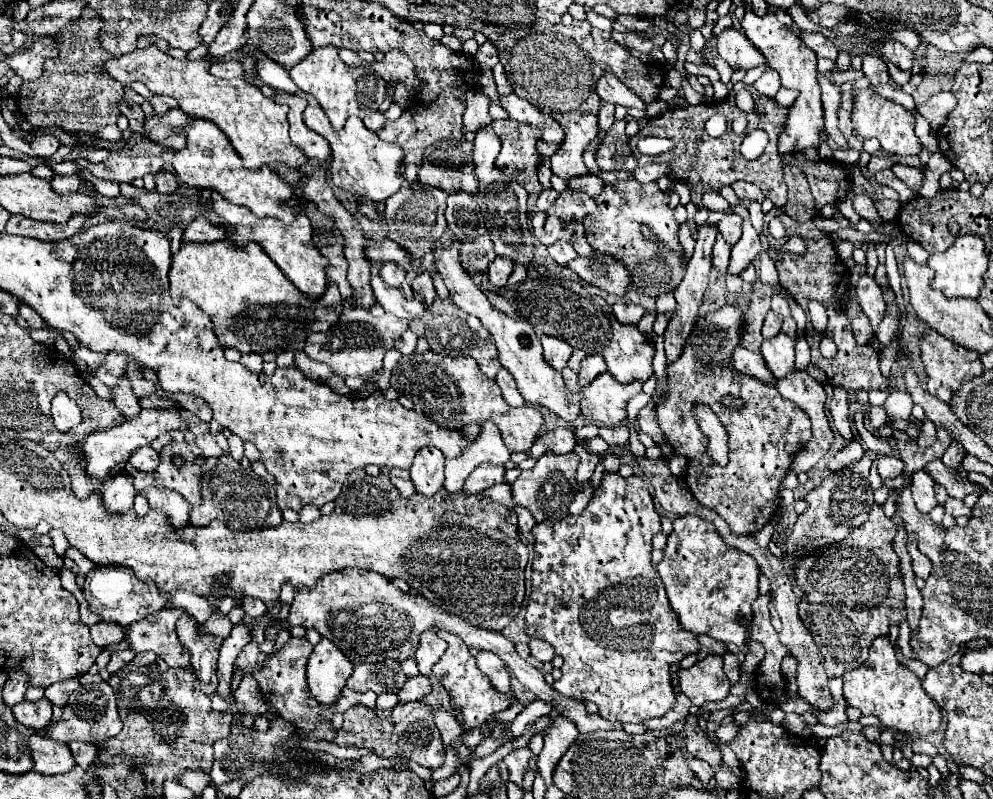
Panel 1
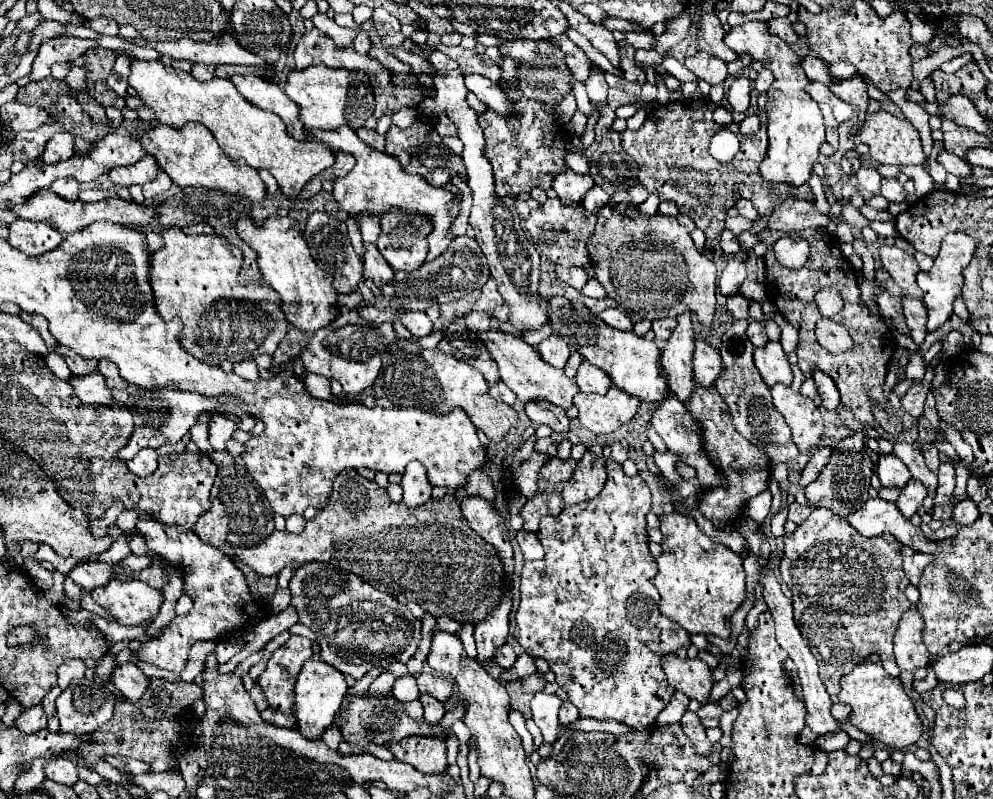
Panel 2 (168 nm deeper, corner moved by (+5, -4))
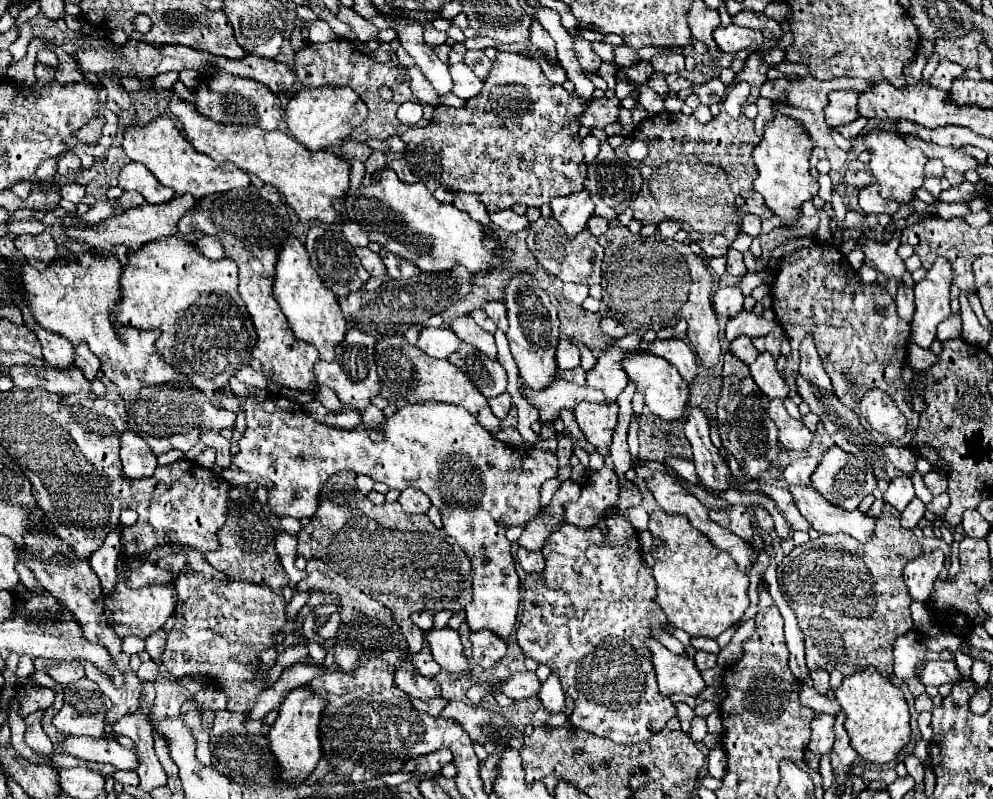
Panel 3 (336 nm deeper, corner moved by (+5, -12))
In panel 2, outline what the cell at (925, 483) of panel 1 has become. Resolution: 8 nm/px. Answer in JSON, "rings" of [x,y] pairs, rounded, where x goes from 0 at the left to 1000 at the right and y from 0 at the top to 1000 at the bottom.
{"rings":[[[917,601],[915,608],[911,608],[907,621],[903,623],[903,636],[911,648],[917,648],[927,636],[932,621],[934,621],[934,611],[927,603]]]}

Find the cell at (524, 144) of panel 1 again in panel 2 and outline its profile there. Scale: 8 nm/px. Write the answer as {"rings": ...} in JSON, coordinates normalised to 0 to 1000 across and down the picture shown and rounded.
{"rings":[[[505,73],[503,83],[505,83],[503,108],[519,130],[519,143],[505,145],[503,140],[490,135],[482,145],[482,158],[488,170],[486,193],[494,203],[496,218],[498,218],[498,245],[519,248],[525,240],[533,243],[537,235],[553,238],[557,223],[573,213],[573,208],[569,205],[569,195],[573,190],[571,188],[573,165],[559,153],[559,133],[551,135],[543,125],[533,125],[527,120],[523,110],[523,98],[521,98],[521,85],[523,85],[521,75]]]}

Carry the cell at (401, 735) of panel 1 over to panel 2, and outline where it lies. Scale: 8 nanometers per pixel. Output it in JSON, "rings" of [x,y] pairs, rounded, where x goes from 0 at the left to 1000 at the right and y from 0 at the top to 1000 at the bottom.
{"rings":[[[406,924],[406,929],[396,929],[390,936],[396,941],[396,946],[400,951],[416,956],[420,964],[434,966],[434,969],[444,969],[450,961],[450,934],[448,934],[448,926],[438,926],[438,924]]]}

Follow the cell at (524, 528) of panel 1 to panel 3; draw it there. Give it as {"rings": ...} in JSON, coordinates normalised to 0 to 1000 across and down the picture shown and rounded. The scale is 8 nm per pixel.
{"rings":[[[529,686],[521,688],[521,701],[529,716],[547,716],[549,701],[545,691],[533,691]]]}

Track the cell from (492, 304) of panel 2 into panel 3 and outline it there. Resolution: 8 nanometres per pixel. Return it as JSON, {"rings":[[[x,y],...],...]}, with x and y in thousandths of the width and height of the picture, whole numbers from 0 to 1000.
{"rings":[[[494,375],[490,380],[486,380],[486,388],[490,390],[490,395],[501,406],[503,413],[511,413],[511,390],[509,390],[509,380],[507,378],[501,378],[501,375]]]}

